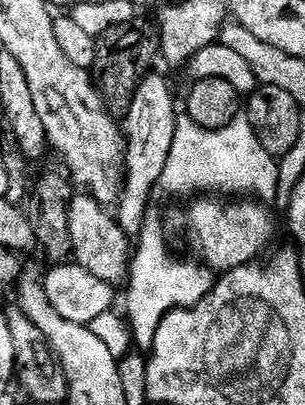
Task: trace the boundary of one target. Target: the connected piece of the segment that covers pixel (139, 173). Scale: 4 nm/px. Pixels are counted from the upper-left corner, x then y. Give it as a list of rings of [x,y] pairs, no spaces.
[[[149,73],[140,80],[134,93],[134,101],[123,116],[122,130],[126,140],[124,149],[124,190],[118,200],[118,222],[130,237],[139,236],[149,218],[148,198],[157,190],[162,169],[166,169],[166,157],[170,157],[170,145],[174,145],[176,132],[176,99],[172,87],[157,73]]]

